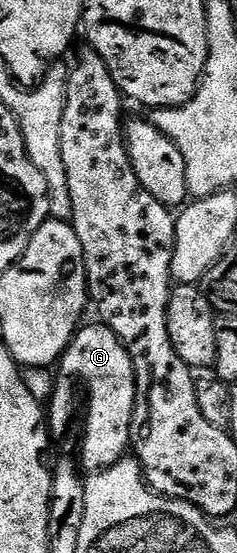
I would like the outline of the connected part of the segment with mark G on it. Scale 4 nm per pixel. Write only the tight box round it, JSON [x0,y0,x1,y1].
[59,324,137,473]

